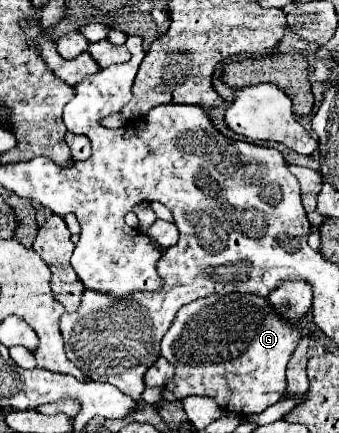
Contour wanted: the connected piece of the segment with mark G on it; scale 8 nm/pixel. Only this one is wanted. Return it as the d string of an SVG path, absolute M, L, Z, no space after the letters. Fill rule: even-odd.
M227 293L227 295L211 295L205 299L197 299L179 309L171 329L165 333L161 341L161 357L165 357L171 365L175 365L173 379L165 385L179 401L191 395L203 395L217 401L223 411L247 417L265 411L269 405L277 403L285 391L285 369L291 353L295 351L301 339L301 325L293 329L293 325L285 325L273 309L269 309L269 301L263 297Z

